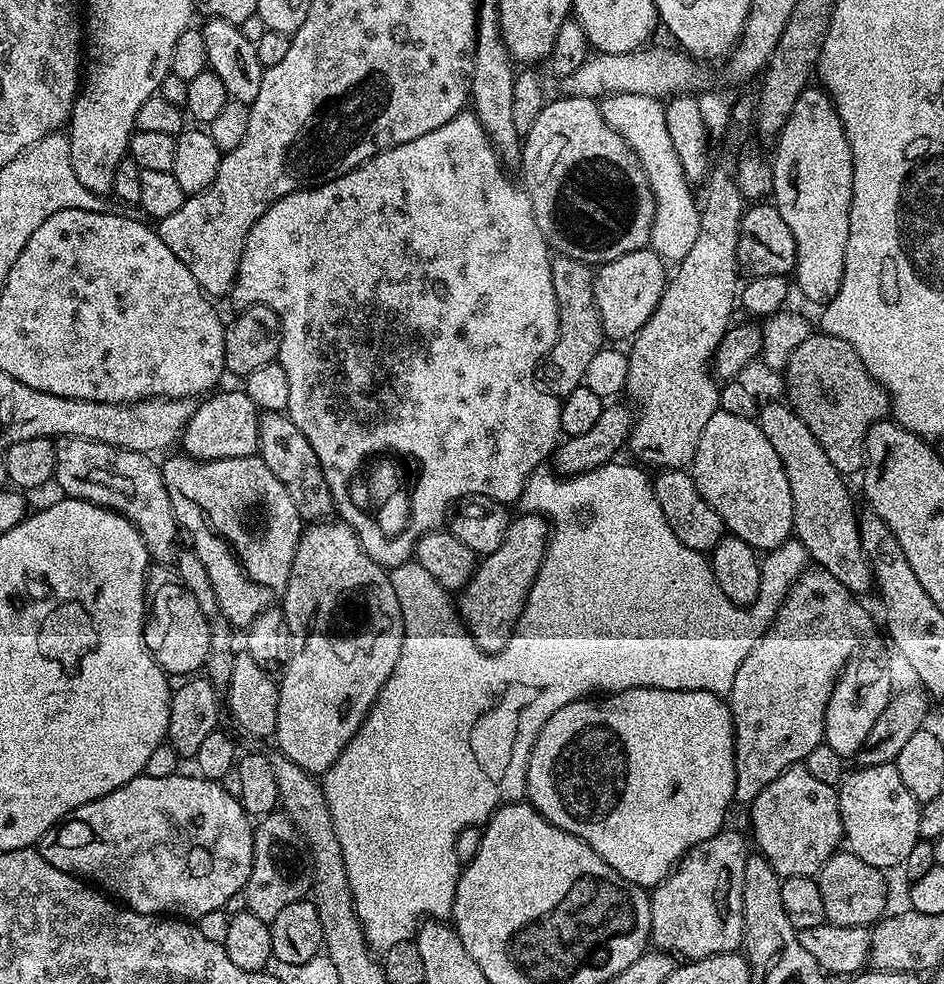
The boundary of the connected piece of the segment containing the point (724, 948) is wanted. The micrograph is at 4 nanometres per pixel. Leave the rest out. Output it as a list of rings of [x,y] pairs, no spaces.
[[[722,830],[703,846],[693,848],[651,893],[650,940],[659,951],[689,961],[734,952],[743,945],[742,886],[750,855],[749,841],[746,836],[744,841],[740,832],[728,831]]]

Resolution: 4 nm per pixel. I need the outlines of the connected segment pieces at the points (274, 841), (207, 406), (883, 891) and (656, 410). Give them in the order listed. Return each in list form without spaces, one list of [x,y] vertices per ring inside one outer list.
[[[277,810],[263,817],[255,825],[252,837],[254,862],[243,893],[248,903],[247,911],[270,922],[278,918],[280,911],[290,906],[290,902],[298,902],[311,893],[312,862],[304,846],[304,839],[296,833],[294,822],[290,822],[283,811]]]
[[[242,390],[219,392],[209,395],[200,402],[202,404],[197,403],[193,407],[190,422],[184,428],[183,451],[196,460],[221,460],[257,455],[260,447],[258,442],[260,412],[254,406],[254,402],[250,402],[250,398],[246,398]]]
[[[838,850],[824,863],[818,873],[818,883],[822,890],[822,903],[826,905],[826,921],[838,926],[875,925],[885,915],[888,904],[888,884],[881,869],[862,862],[853,852]]]
[[[724,160],[711,169],[707,177],[708,193],[702,196],[698,238],[690,254],[678,261],[676,273],[664,285],[664,293],[650,319],[640,331],[631,337],[632,349],[627,349],[628,377],[627,395],[632,395],[640,403],[640,412],[635,417],[632,435],[628,437],[627,451],[637,456],[641,465],[652,470],[669,468],[687,469],[698,450],[698,438],[706,430],[706,422],[720,411],[720,384],[714,379],[713,364],[716,348],[733,323],[732,311],[738,308],[738,234],[740,223],[746,211],[746,201],[736,181],[733,161]]]

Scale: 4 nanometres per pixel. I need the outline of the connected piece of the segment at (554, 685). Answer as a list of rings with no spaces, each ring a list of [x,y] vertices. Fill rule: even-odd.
[[[609,462],[577,476],[563,477],[552,470],[549,472],[537,470],[529,476],[524,493],[520,495],[518,501],[519,511],[535,512],[536,515],[551,521],[552,525],[548,537],[548,549],[544,552],[544,561],[534,578],[534,586],[530,590],[526,606],[516,622],[512,636],[500,652],[483,652],[479,648],[465,628],[463,620],[460,619],[453,597],[452,600],[448,597],[451,596],[449,589],[434,582],[434,578],[430,578],[426,570],[419,567],[414,570],[411,563],[400,564],[391,569],[394,594],[398,594],[398,606],[402,610],[404,623],[402,654],[398,654],[398,662],[394,662],[394,670],[390,678],[386,678],[362,726],[322,776],[326,806],[334,822],[334,834],[338,834],[338,846],[342,848],[342,862],[346,866],[346,878],[350,882],[354,910],[373,953],[382,954],[390,950],[390,946],[398,946],[398,942],[413,939],[417,928],[429,918],[451,917],[456,897],[456,882],[460,879],[462,871],[462,865],[454,854],[458,834],[462,834],[462,830],[467,828],[483,825],[502,805],[514,804],[525,799],[528,791],[526,786],[528,759],[542,726],[546,726],[546,718],[550,718],[554,710],[562,710],[562,706],[591,697],[593,694],[611,694],[631,688],[706,690],[715,696],[727,697],[730,686],[734,686],[734,674],[738,674],[738,666],[742,666],[746,654],[750,654],[750,650],[754,650],[756,643],[763,638],[788,597],[793,577],[788,576],[789,549],[783,547],[773,548],[765,555],[768,557],[763,557],[761,590],[753,604],[744,607],[735,605],[726,598],[718,586],[709,557],[705,553],[690,550],[690,546],[682,546],[682,542],[678,542],[678,534],[670,530],[666,514],[662,514],[662,506],[658,506],[658,498],[652,489],[652,480],[647,476],[649,473],[635,463],[632,463],[633,465],[616,463]]]

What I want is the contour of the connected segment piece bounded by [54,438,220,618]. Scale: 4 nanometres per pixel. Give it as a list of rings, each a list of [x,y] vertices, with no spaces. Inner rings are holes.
[[[60,438],[55,441],[56,446],[56,474],[54,484],[61,488],[63,495],[70,500],[85,500],[91,504],[97,504],[103,508],[113,508],[118,514],[122,514],[142,534],[144,545],[148,548],[149,557],[157,565],[167,566],[180,575],[183,587],[198,602],[202,614],[210,618],[215,617],[220,611],[214,586],[210,582],[210,574],[206,574],[206,566],[197,558],[191,547],[180,545],[182,529],[176,522],[174,506],[170,502],[170,494],[166,494],[164,479],[160,473],[161,465],[155,464],[153,457],[147,452],[135,452],[134,450],[122,450],[114,446],[106,446],[102,442],[90,442],[82,438]]]

